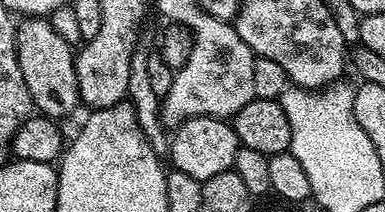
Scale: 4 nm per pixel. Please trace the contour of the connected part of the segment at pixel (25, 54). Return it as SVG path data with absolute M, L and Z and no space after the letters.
M26 18L21 21L16 28L16 46L18 47L18 61L20 62L20 74L24 74L24 82L30 91L30 97L34 100L34 108L39 113L51 118L63 118L74 107L79 107L78 83L76 82L76 59L75 49L56 30L52 30L49 19L46 18Z

